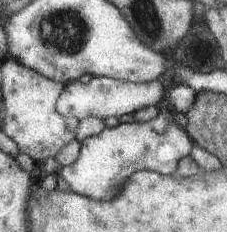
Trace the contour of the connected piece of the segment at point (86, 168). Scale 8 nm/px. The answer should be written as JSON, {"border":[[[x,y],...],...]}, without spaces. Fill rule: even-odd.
{"border":[[[163,108],[157,115],[157,121],[131,122],[105,128],[99,135],[81,141],[77,160],[59,167],[56,173],[75,193],[93,197],[97,201],[115,197],[121,189],[121,183],[137,170],[176,174],[178,161],[190,155],[194,142],[189,139],[186,130],[179,128],[174,117],[174,112]],[[159,121],[165,121],[165,131],[161,133],[157,131],[161,125]]]}

